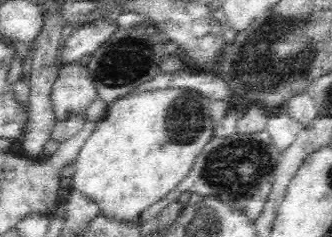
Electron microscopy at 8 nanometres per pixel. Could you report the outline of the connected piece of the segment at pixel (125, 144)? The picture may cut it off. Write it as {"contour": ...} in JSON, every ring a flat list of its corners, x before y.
{"contour":[[165,86,129,92,108,104,95,128,74,160,75,172,67,188,90,196,107,216,120,220,133,220,158,202,187,172,200,154,199,150,213,135,214,123,210,115,212,101,202,92,187,86]]}

